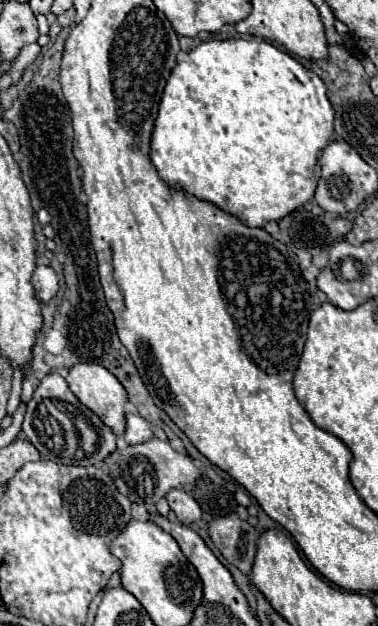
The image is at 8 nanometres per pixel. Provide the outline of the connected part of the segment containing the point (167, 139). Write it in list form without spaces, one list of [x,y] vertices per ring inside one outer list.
[[[230,38],[230,40],[208,40],[202,42],[198,48],[194,48],[188,54],[188,60],[178,62],[176,68],[172,70],[162,100],[160,100],[160,110],[158,118],[154,124],[154,134],[152,134],[152,144],[150,144],[150,158],[158,170],[158,174],[174,188],[182,188],[188,194],[208,200],[222,208],[224,212],[240,218],[248,226],[258,226],[264,228],[270,220],[282,220],[286,214],[296,210],[298,206],[306,204],[308,200],[314,198],[316,184],[320,180],[320,166],[318,158],[324,150],[324,146],[330,142],[334,136],[334,108],[326,96],[326,86],[324,82],[308,68],[304,68],[298,60],[294,60],[288,52],[272,46],[266,40],[240,40],[240,38]]]

